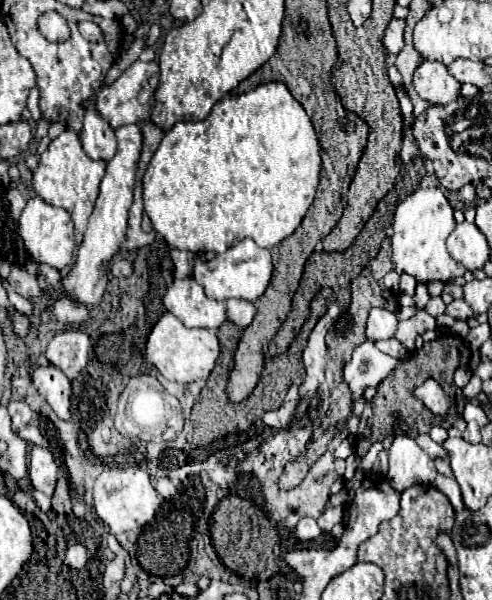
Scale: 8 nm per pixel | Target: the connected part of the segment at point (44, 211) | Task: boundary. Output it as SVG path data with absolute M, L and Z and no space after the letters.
M32 197L20 217L20 237L28 249L28 253L38 261L38 263L46 263L58 271L66 269L72 263L72 255L74 255L74 225L70 215L64 209L52 207L48 203L44 203L40 197Z

